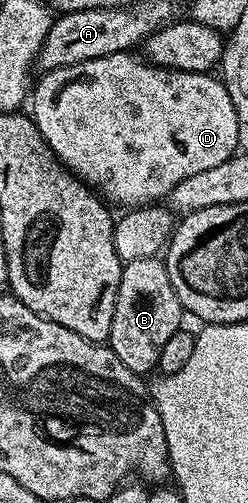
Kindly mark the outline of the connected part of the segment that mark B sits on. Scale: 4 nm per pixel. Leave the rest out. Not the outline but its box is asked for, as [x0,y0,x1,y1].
[107,256,183,374]

